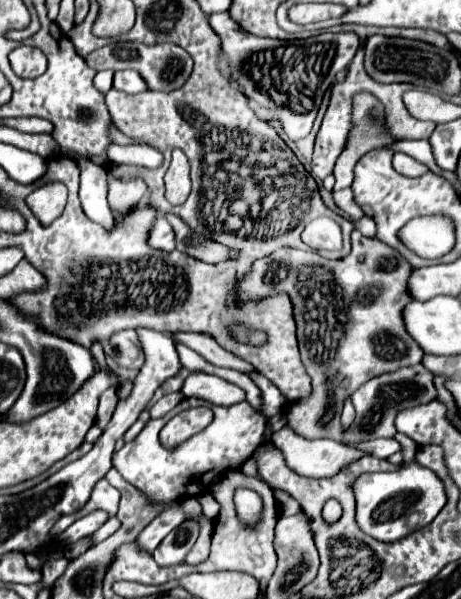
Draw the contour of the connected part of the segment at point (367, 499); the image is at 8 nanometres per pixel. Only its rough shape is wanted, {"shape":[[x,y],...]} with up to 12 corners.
{"shape":[[411,456],[361,474],[357,526],[397,542],[445,506],[443,482]]}

